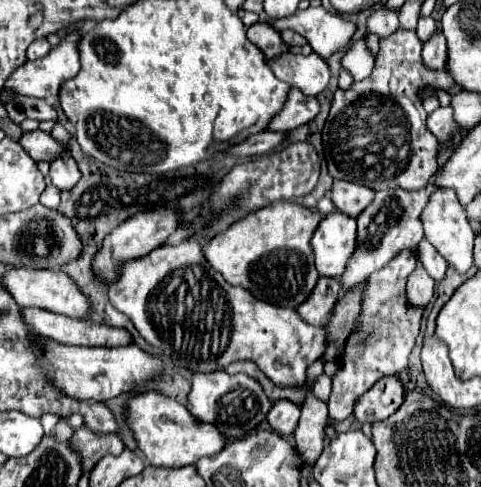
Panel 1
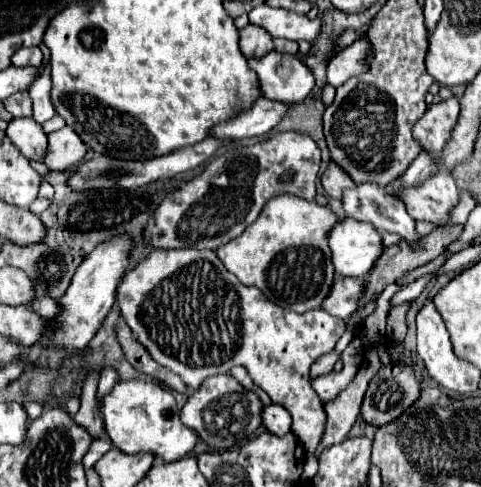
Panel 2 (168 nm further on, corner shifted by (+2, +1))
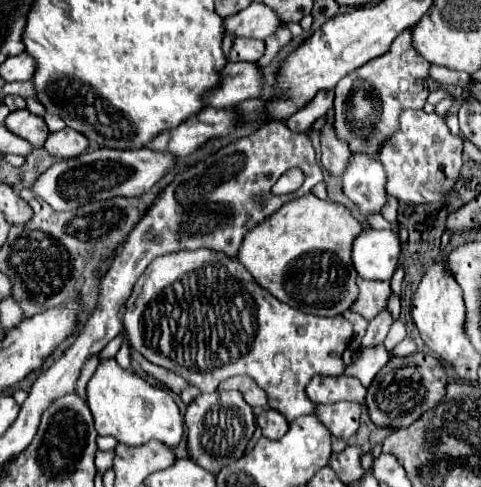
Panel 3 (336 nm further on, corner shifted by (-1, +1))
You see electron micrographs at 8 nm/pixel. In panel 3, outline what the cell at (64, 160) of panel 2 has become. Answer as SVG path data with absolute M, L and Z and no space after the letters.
M59 130L49 134L43 148L55 158L75 158L83 154L87 146L89 146L89 140L77 130Z

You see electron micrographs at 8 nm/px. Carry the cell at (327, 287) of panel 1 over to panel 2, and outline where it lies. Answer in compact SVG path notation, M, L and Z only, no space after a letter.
M336 276L330 294L328 298L324 298L320 308L336 318L346 320L356 310L356 302L360 300L360 294L364 294L364 282L360 278Z

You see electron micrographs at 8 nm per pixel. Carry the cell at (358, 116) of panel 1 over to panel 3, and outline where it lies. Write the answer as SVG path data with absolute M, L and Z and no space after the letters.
M409 28L395 38L391 50L371 62L347 74L347 78L339 80L335 86L335 130L339 138L349 142L351 152L365 150L377 158L375 150L379 150L379 142L387 138L387 134L395 132L399 110L407 110L413 106L425 106L427 100L427 70L429 64L425 58L415 54L411 46L411 32Z

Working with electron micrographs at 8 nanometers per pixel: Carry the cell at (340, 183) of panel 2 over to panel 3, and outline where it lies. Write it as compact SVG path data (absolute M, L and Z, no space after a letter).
M333 108L327 110L325 114L325 126L319 130L321 132L321 164L331 172L331 174L343 174L347 166L347 156L351 156L347 142L337 138L335 128L333 128Z

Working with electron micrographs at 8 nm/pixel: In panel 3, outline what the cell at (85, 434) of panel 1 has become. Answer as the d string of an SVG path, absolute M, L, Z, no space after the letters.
M117 334L103 350L101 350L101 358L109 358L109 356L115 356L117 352L119 352L119 348L121 348L121 342L123 342L123 334Z

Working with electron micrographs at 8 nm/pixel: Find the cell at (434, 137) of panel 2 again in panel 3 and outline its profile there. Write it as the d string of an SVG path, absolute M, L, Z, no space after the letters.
M403 110L399 116L399 130L391 134L379 148L379 162L383 164L385 174L387 174L387 184L385 184L387 194L411 206L441 200L445 192L449 192L459 178L461 166L463 166L461 152L463 152L463 136L453 136L441 116L437 116L435 112L425 114L423 110Z

